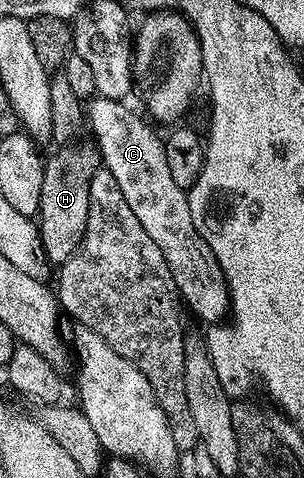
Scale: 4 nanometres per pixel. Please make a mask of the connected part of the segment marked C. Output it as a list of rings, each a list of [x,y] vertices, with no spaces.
[[[96,96],[94,98],[94,100],[92,100],[90,102],[90,105],[86,108],[85,115],[86,115],[88,124],[90,125],[90,123],[91,123],[91,129],[92,129],[94,135],[95,135],[95,138],[93,138],[93,139],[94,139],[94,142],[97,144],[97,148],[99,150],[99,156],[101,158],[102,168],[105,168],[105,169],[109,170],[111,172],[111,174],[113,175],[113,179],[117,179],[117,187],[121,187],[121,195],[125,195],[125,203],[129,203],[129,208],[131,210],[133,210],[133,215],[137,215],[137,223],[141,223],[141,227],[145,227],[145,235],[149,235],[149,239],[153,239],[153,243],[155,244],[156,247],[158,247],[159,257],[161,258],[162,264],[165,266],[165,269],[166,269],[165,264],[167,264],[167,269],[168,269],[169,272],[171,272],[171,277],[172,277],[173,280],[175,280],[175,285],[176,285],[177,288],[179,288],[179,293],[180,293],[181,296],[183,296],[184,303],[187,304],[188,307],[191,308],[192,311],[195,312],[196,315],[199,316],[201,320],[211,321],[211,322],[207,322],[207,323],[222,322],[224,320],[223,316],[225,316],[225,315],[228,316],[228,314],[231,313],[231,296],[229,295],[229,291],[227,290],[227,284],[225,283],[225,279],[223,278],[223,273],[216,266],[215,256],[213,256],[213,254],[211,254],[211,252],[209,251],[209,247],[201,239],[201,235],[197,231],[197,227],[193,227],[193,215],[189,215],[189,203],[187,202],[187,193],[181,187],[177,187],[177,183],[173,183],[173,175],[170,174],[170,172],[169,172],[169,163],[166,162],[166,160],[165,160],[165,147],[163,146],[164,138],[162,136],[155,137],[154,131],[151,130],[150,127],[147,126],[145,122],[141,121],[137,117],[134,117],[134,115],[131,114],[130,111],[126,109],[128,107],[126,104],[120,103],[118,101],[110,101],[109,99],[105,99],[104,97],[101,97],[101,96]]]

